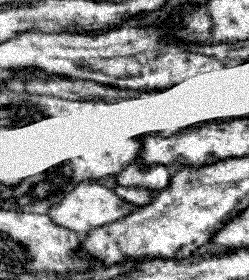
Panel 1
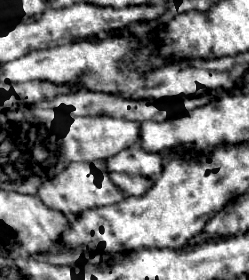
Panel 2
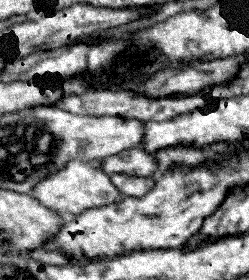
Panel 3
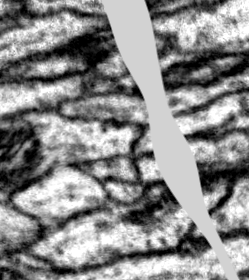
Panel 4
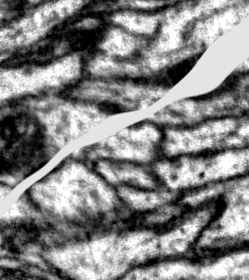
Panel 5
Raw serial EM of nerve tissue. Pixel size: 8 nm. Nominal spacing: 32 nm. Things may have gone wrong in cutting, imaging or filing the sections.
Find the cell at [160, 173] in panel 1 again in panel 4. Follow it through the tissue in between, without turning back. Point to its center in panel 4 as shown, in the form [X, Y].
[121, 169]

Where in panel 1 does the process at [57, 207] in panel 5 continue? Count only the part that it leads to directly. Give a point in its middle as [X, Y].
[89, 206]

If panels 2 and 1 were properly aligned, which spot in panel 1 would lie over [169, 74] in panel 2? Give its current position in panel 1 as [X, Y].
[164, 61]

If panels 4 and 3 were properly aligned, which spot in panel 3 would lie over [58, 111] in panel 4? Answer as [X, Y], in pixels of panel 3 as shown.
[66, 107]

